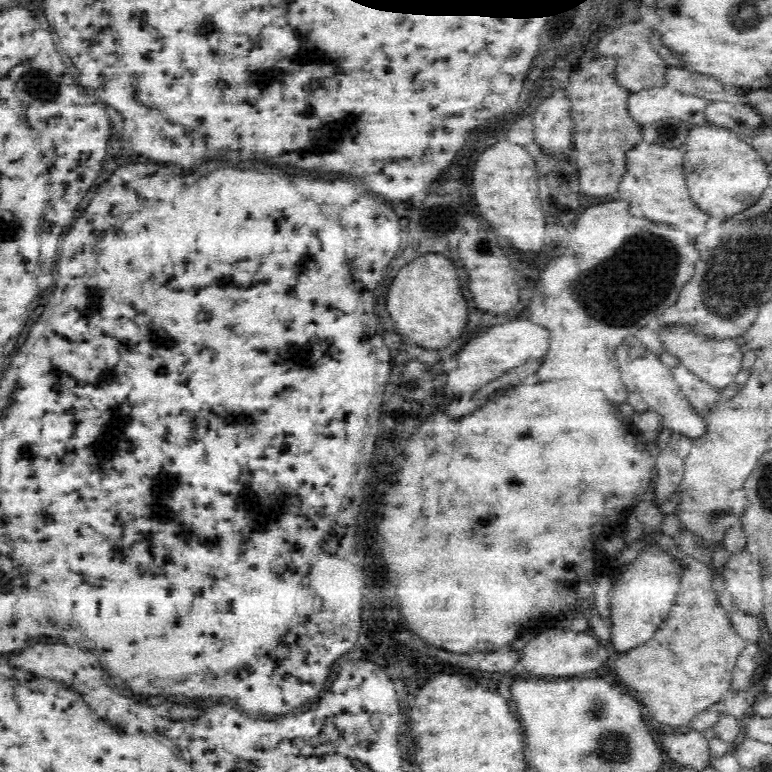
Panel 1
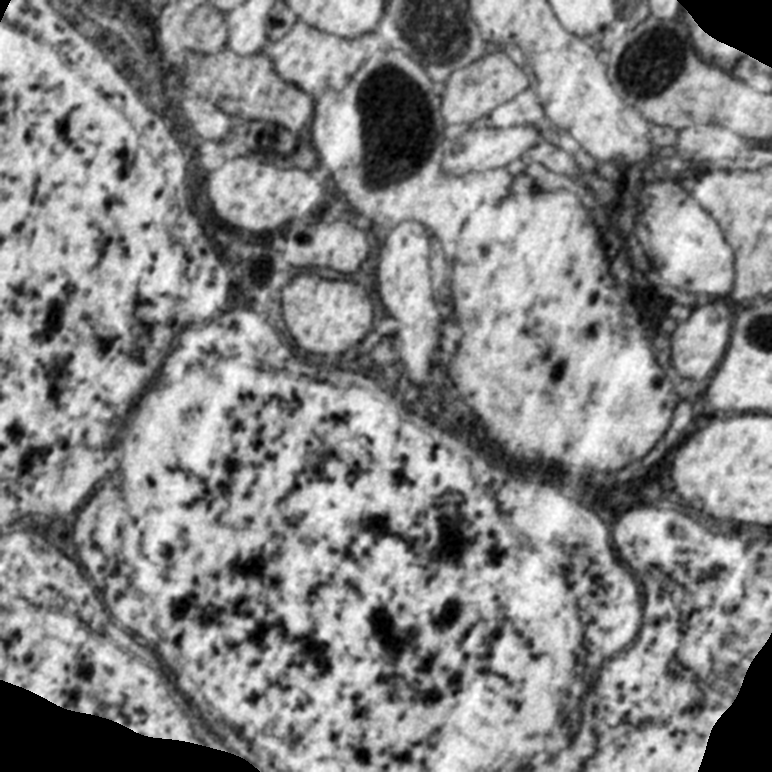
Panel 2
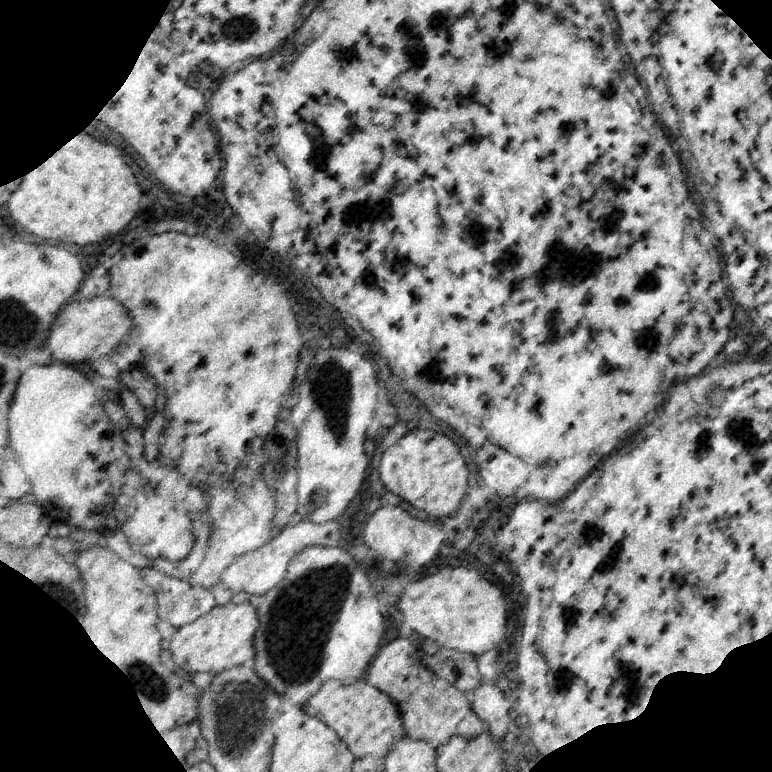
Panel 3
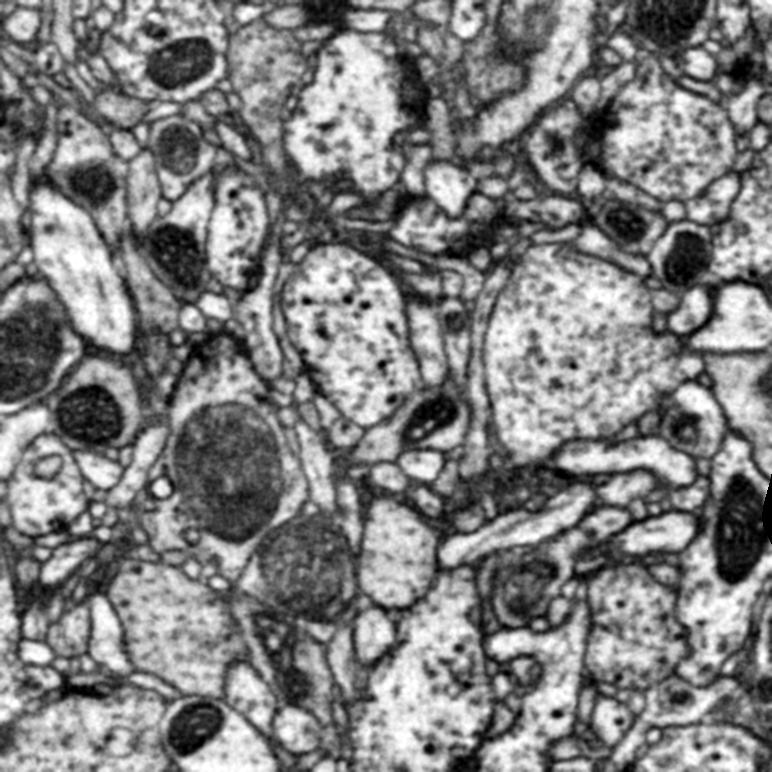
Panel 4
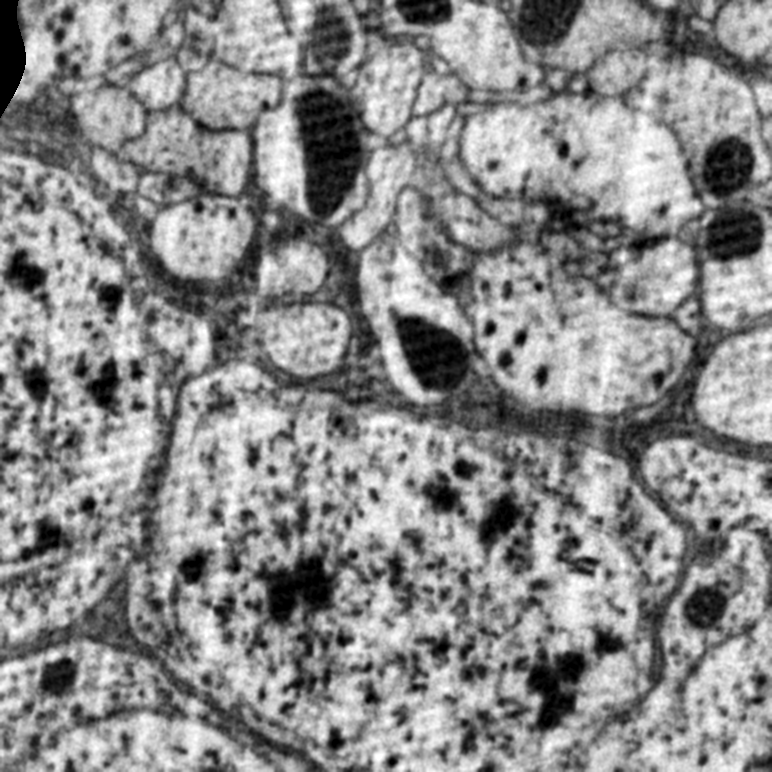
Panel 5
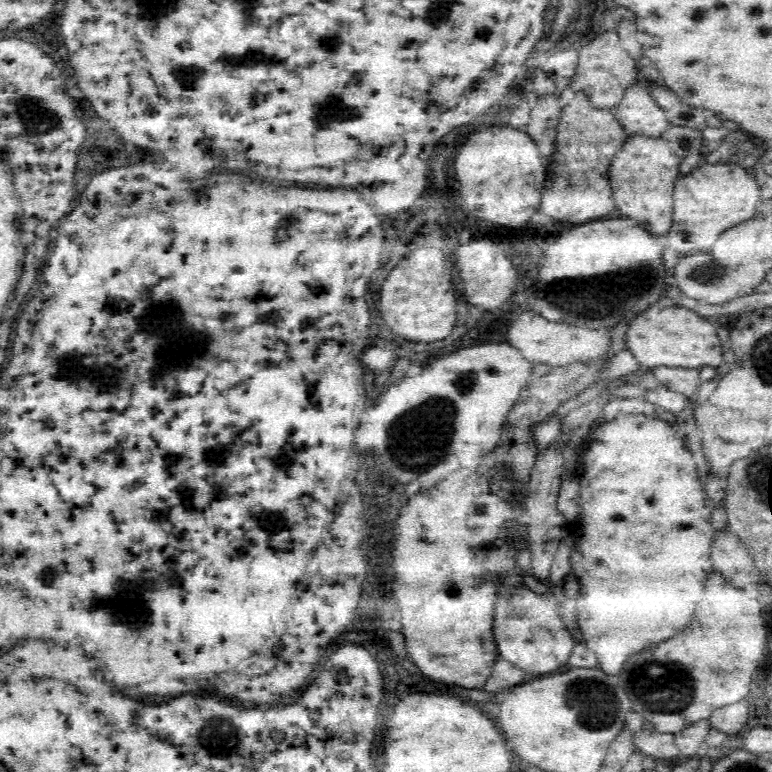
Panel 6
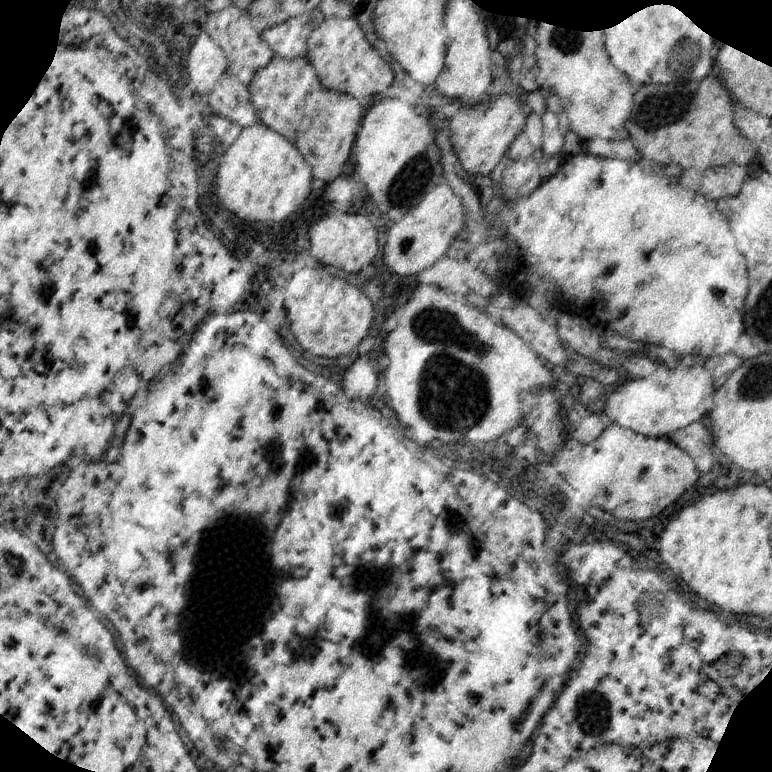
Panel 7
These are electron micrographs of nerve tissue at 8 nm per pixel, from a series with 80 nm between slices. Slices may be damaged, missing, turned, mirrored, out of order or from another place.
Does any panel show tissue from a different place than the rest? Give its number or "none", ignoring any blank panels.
4

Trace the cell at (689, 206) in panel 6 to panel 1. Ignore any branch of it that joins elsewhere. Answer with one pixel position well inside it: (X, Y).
(723, 175)

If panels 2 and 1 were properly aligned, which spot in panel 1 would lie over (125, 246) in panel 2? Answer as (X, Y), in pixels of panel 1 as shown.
(402, 90)

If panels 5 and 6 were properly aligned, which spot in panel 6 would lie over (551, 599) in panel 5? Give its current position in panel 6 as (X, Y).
(203, 584)

